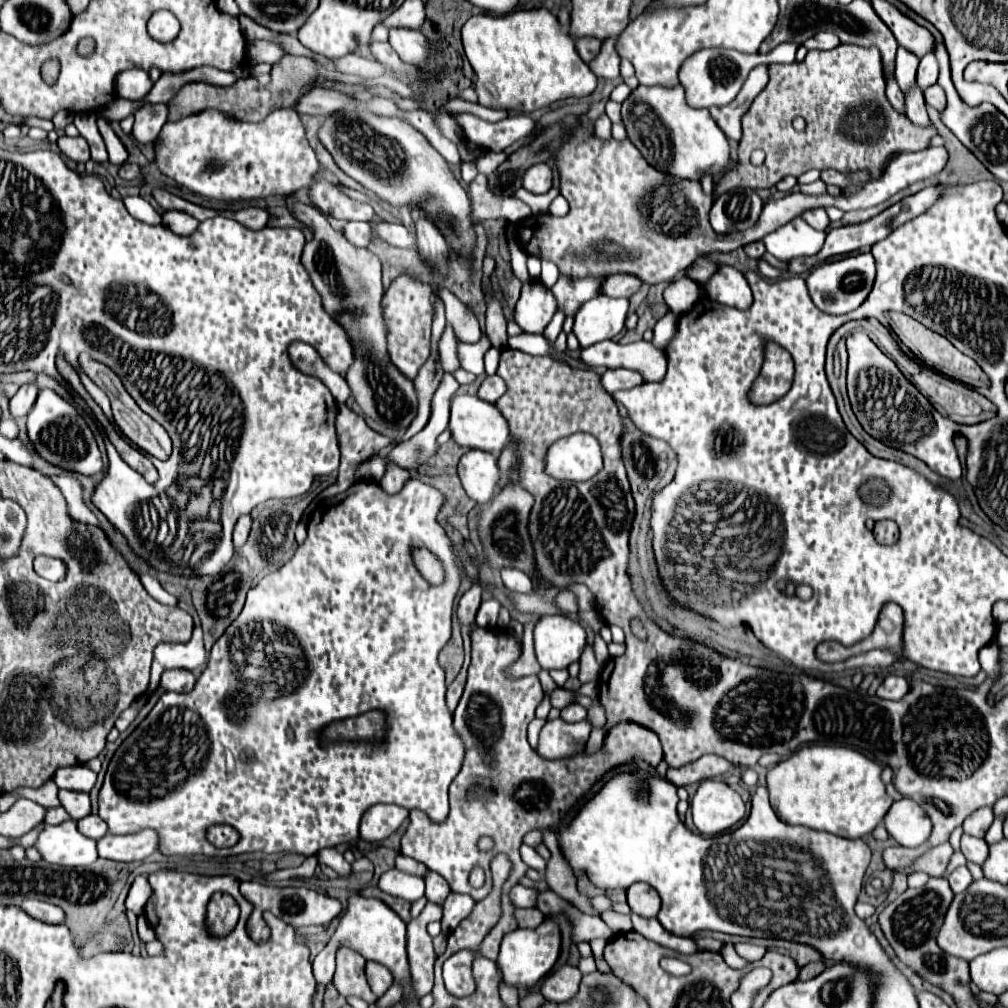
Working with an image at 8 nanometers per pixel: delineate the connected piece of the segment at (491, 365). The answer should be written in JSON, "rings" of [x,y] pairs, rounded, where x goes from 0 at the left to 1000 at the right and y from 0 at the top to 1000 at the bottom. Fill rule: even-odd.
{"rings":[[[486,345],[486,347],[480,351],[482,371],[490,371],[490,369],[492,369],[492,365],[494,365],[494,355],[496,355],[496,347],[492,347],[492,345]]]}

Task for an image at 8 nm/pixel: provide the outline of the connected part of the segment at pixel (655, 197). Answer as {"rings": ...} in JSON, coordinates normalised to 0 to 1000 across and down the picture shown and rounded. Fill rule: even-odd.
{"rings":[[[575,121],[565,133],[563,137],[558,141],[558,145],[554,149],[548,151],[550,153],[550,163],[554,167],[556,173],[556,188],[558,188],[558,171],[560,171],[560,196],[565,202],[565,210],[558,216],[548,214],[548,212],[532,212],[526,216],[520,216],[518,220],[514,220],[512,232],[516,238],[518,248],[524,254],[530,254],[534,258],[546,258],[554,264],[556,272],[565,274],[565,276],[579,276],[579,274],[607,274],[607,272],[627,272],[631,276],[635,276],[635,280],[639,282],[653,282],[653,280],[665,280],[669,278],[669,274],[677,268],[681,268],[692,254],[696,252],[706,252],[706,250],[724,250],[732,244],[740,244],[748,238],[756,238],[760,232],[764,232],[766,228],[778,224],[780,220],[796,214],[800,208],[806,206],[821,206],[821,204],[829,204],[837,210],[843,208],[851,208],[851,206],[863,206],[869,204],[877,198],[881,198],[883,194],[887,194],[889,190],[893,190],[895,187],[899,187],[905,181],[923,177],[927,173],[931,173],[940,159],[940,151],[937,145],[931,147],[919,147],[915,151],[895,151],[891,153],[881,167],[877,169],[877,173],[867,179],[861,181],[855,188],[849,188],[845,192],[837,192],[833,190],[833,194],[823,194],[823,192],[813,192],[813,194],[800,194],[796,190],[784,190],[774,198],[762,198],[750,224],[746,224],[744,228],[736,228],[736,230],[724,230],[724,232],[710,232],[702,220],[702,212],[700,208],[706,202],[706,194],[696,190],[696,185],[692,179],[679,179],[679,177],[669,177],[665,173],[659,173],[651,167],[647,167],[635,153],[633,147],[627,145],[627,141],[621,137],[617,141],[613,139],[597,139],[589,133],[589,123],[587,121]],[[599,238],[609,238],[613,242],[617,242],[623,248],[631,248],[635,254],[629,260],[591,260],[589,256],[573,262],[569,260],[569,252],[571,256],[579,256],[581,250],[583,254],[587,254],[585,244],[591,240],[599,240]]]}

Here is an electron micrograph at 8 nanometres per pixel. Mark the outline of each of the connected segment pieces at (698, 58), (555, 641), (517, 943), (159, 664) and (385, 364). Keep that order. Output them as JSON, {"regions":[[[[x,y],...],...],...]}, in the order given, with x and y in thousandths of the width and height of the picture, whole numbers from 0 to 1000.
{"regions":[[[[780,42],[772,45],[766,54],[736,54],[732,50],[722,48],[704,48],[694,50],[688,56],[685,56],[677,69],[675,69],[675,83],[681,87],[681,99],[688,107],[704,107],[704,105],[718,105],[730,97],[734,91],[740,75],[746,67],[754,63],[783,63],[789,61],[790,51],[793,45],[788,42]]],[[[538,611],[530,621],[530,647],[540,665],[563,663],[581,641],[579,623],[562,611]]],[[[542,911],[530,923],[514,921],[498,931],[498,938],[494,946],[494,960],[498,962],[498,972],[502,976],[512,978],[514,982],[518,980],[526,982],[534,972],[538,972],[546,964],[546,960],[554,952],[554,946],[556,946],[556,923],[546,911]]],[[[194,621],[192,629],[183,639],[159,639],[153,645],[153,657],[151,657],[151,673],[147,687],[153,687],[159,681],[159,674],[163,665],[169,663],[183,663],[192,667],[196,673],[204,663],[206,647],[200,639],[200,623]]],[[[337,228],[327,232],[337,234],[313,234],[302,244],[300,262],[306,268],[312,286],[319,294],[321,306],[333,315],[333,319],[343,327],[351,343],[351,359],[343,369],[343,379],[349,387],[351,397],[357,401],[361,413],[381,421],[385,425],[401,425],[409,419],[415,405],[415,395],[409,377],[403,375],[387,357],[383,345],[383,317],[379,310],[379,280],[377,280],[377,258],[365,246],[353,246],[343,240]]]]}

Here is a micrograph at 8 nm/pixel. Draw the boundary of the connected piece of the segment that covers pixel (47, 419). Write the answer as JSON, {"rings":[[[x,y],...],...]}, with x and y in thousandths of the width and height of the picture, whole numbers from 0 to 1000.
{"rings":[[[40,387],[36,401],[28,411],[28,433],[34,438],[36,448],[54,462],[79,470],[97,470],[101,466],[101,452],[91,427],[85,423],[75,405],[54,387]]]}

